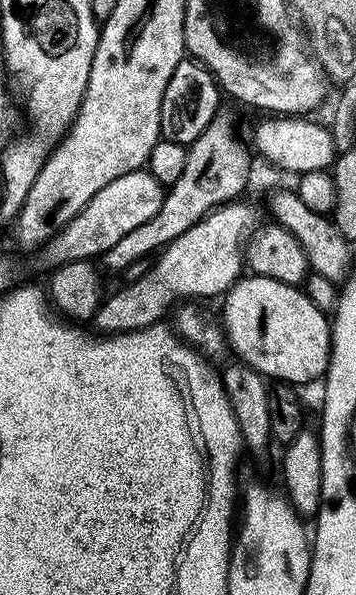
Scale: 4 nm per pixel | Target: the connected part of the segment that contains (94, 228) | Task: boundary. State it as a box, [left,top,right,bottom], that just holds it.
[34,169,164,271]

